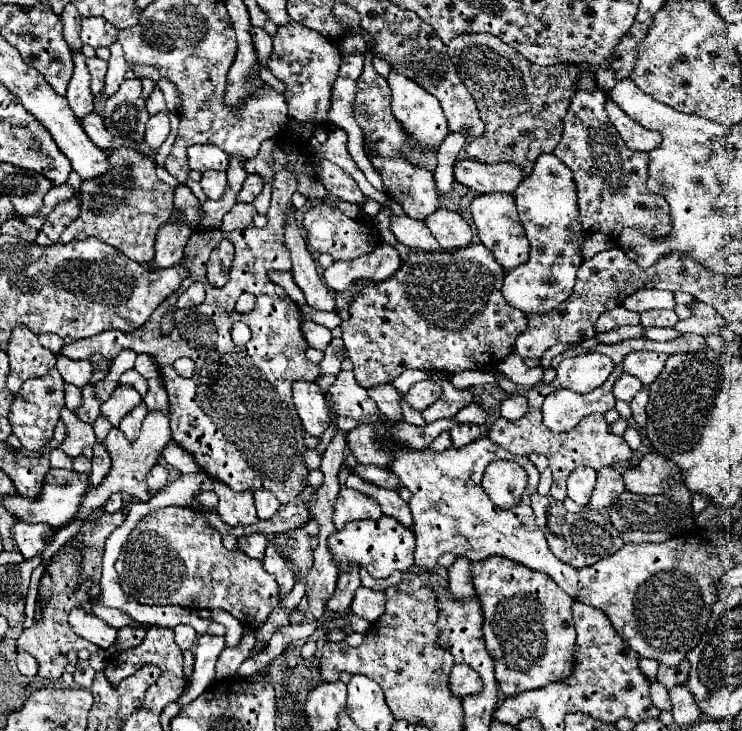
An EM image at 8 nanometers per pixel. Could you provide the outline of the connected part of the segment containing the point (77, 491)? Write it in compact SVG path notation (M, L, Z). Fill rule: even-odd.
M50 468L46 472L42 490L36 498L28 498L28 496L22 496L22 494L16 492L16 494L2 496L2 502L4 502L4 508L14 518L18 518L22 522L30 522L30 524L38 522L38 524L48 524L48 526L60 528L76 516L76 510L80 506L80 498L84 498L84 490L86 490L88 484L90 484L90 478L86 474L78 474L74 470L54 470L54 468Z

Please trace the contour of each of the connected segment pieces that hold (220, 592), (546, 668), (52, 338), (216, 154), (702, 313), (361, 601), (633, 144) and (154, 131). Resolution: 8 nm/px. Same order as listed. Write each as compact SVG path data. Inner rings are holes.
M168 506L160 508L154 514L146 514L136 528L130 532L124 550L120 552L120 558L116 560L116 572L120 576L120 584L126 594L136 598L140 604L150 606L162 606L162 604L178 604L192 610L214 610L222 608L230 612L234 618L238 618L246 628L256 630L262 626L270 612L280 606L280 588L274 574L268 574L262 566L262 562L248 558L246 554L240 554L240 550L226 550L222 546L222 536L218 530L214 530L202 514L198 514L192 508L180 508L180 506Z
M486 558L480 562L472 562L474 574L474 588L478 598L482 600L484 610L484 640L490 656L494 658L494 676L500 690L514 698L524 690L536 690L546 686L548 682L562 682L574 672L574 644L576 644L576 630L572 626L572 598L564 594L548 578L546 574L532 572L526 566L516 562L508 562L506 558Z
M42 334L42 336L40 336L40 344L42 344L44 348L48 348L50 352L58 354L58 352L60 352L60 346L64 346L64 340L58 338L56 334Z
M194 144L188 148L188 166L198 172L206 170L226 170L228 156L224 150L212 144Z
M694 302L692 304L692 316L688 320L680 320L674 328L678 332L690 332L690 334L714 334L720 332L720 328L724 326L724 318L708 304L704 302Z
M360 586L354 594L350 610L366 618L368 622L376 622L376 618L380 618L380 614L384 612L384 594L370 590L366 586Z
M610 98L606 102L606 112L608 112L608 118L610 122L616 126L616 130L622 134L622 140L624 144L630 148L630 150L636 150L636 152L652 152L654 148L660 146L662 138L658 132L650 132L650 130L644 130L638 122L634 124L632 118L628 118Z
M166 112L162 114L156 114L148 120L146 124L146 134L144 134L144 142L150 146L152 152L156 152L164 140L168 138L168 132L170 132L170 122L168 122L168 116Z

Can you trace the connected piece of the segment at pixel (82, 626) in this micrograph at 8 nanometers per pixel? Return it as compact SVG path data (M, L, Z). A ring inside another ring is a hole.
M80 608L72 610L72 614L69 614L68 622L72 626L72 630L82 636L84 640L100 646L100 648L108 648L114 644L116 640L116 630L106 626L100 618L96 618L94 614L87 614L82 612Z

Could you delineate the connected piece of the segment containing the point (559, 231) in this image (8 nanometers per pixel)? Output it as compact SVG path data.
M542 154L536 158L532 174L514 192L514 200L530 242L530 260L506 274L502 296L510 306L524 314L546 314L568 300L576 282L576 272L582 264L578 248L580 242L584 242L586 232L578 222L574 174L554 154Z

